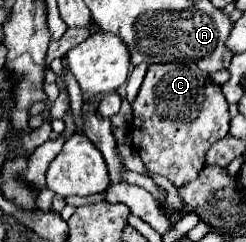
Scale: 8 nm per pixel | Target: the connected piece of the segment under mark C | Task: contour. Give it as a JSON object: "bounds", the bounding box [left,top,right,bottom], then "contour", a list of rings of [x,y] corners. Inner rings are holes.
{"bounds":[129,63,229,188],"contour":[[[157,63],[149,66],[137,94],[137,102],[133,104],[133,124],[129,126],[129,136],[151,172],[165,176],[177,188],[183,188],[187,182],[193,182],[205,166],[205,154],[211,144],[227,136],[229,120],[229,106],[221,94],[221,86],[215,84],[207,72],[199,70],[195,64]]]}

